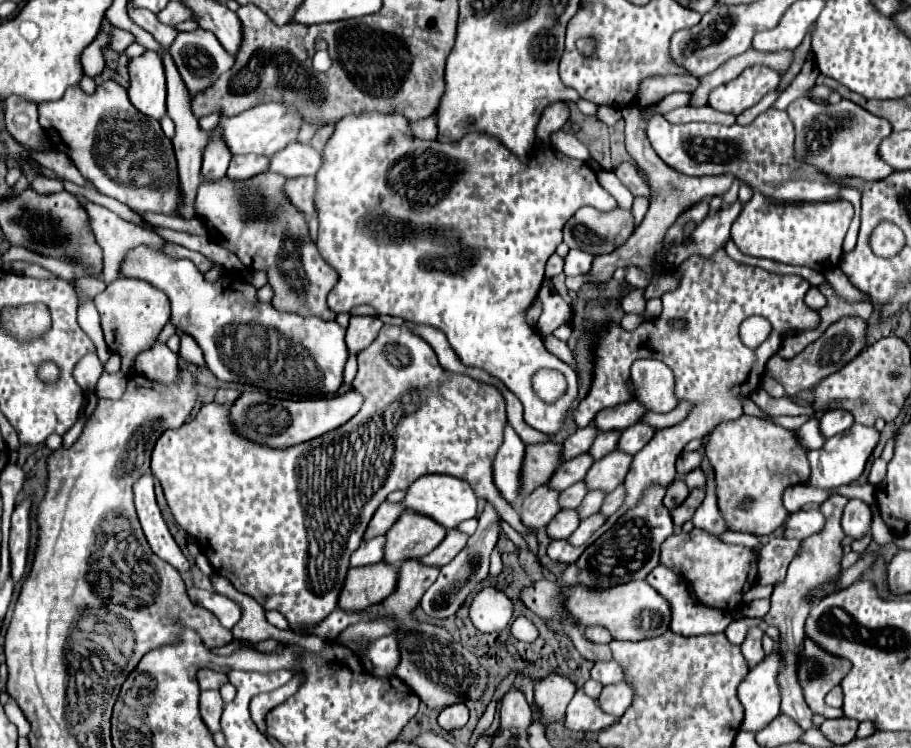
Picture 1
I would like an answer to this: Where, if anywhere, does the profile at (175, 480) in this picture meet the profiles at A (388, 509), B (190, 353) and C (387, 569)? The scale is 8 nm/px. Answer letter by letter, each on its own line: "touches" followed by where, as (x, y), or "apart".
A: touches (370, 519)
B: apart
C: touches (342, 586)

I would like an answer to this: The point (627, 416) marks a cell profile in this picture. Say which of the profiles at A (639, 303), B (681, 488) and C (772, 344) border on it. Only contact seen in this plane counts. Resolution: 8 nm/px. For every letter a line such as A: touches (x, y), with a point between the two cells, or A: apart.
A: apart
B: apart
C: touches (610, 406)

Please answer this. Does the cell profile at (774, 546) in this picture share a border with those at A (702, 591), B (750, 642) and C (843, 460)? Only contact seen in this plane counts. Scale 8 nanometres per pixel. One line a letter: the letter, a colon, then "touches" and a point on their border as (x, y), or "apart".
A: touches (757, 566)
B: apart
C: apart

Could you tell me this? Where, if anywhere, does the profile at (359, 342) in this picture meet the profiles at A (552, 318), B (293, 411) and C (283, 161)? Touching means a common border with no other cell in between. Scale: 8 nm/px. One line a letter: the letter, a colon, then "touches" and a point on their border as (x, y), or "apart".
A: apart
B: apart
C: apart

